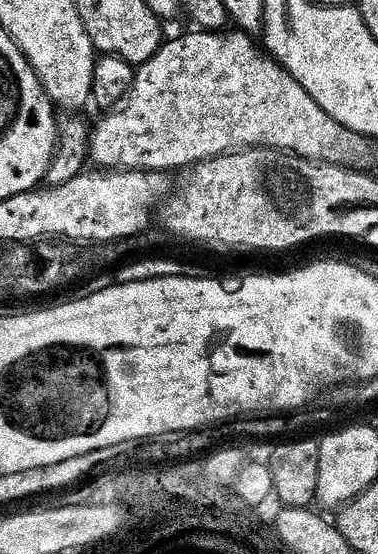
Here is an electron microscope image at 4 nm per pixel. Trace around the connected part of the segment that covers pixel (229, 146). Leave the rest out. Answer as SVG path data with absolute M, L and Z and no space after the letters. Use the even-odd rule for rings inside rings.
M201 29L193 30L193 32L193 35L180 35L177 39L169 38L161 46L160 52L154 57L150 57L150 61L139 64L136 79L132 83L132 89L128 93L126 102L119 109L105 114L103 116L104 120L97 125L96 131L94 127L90 135L90 159L93 164L96 163L95 166L97 168L142 171L145 173L172 171L175 167L188 169L200 163L203 159L213 159L215 155L226 155L233 149L251 149L254 147L266 147L274 151L286 151L298 155L302 159L323 161L328 165L344 165L349 162L347 159L355 157L358 137L350 129L338 125L338 121L334 121L334 117L327 115L318 105L318 101L314 101L314 97L310 97L310 93L306 93L306 89L302 89L302 85L298 85L298 81L294 81L291 73L280 66L275 59L265 57L263 54L260 56L252 48L252 43L254 43L253 36L243 33L235 33L236 35L213 33Z

